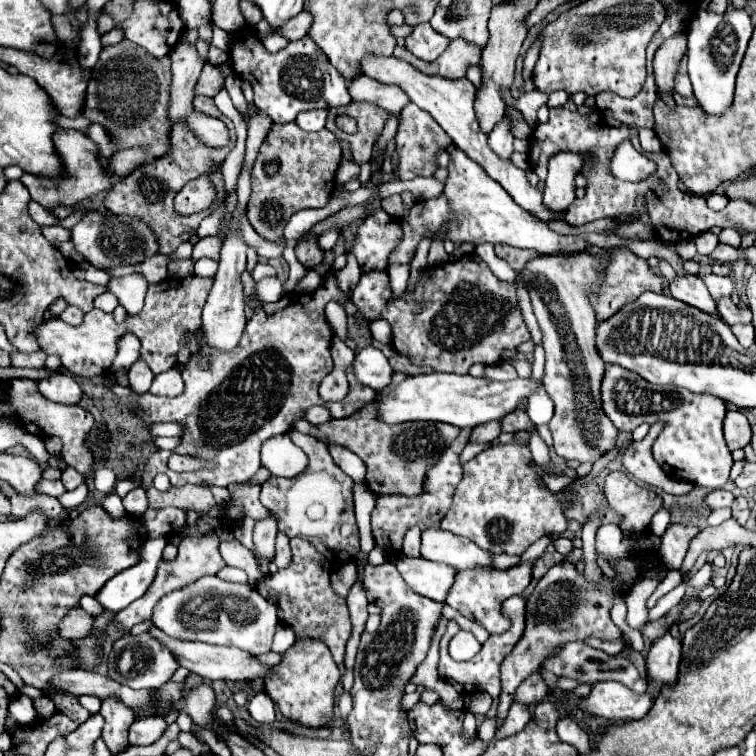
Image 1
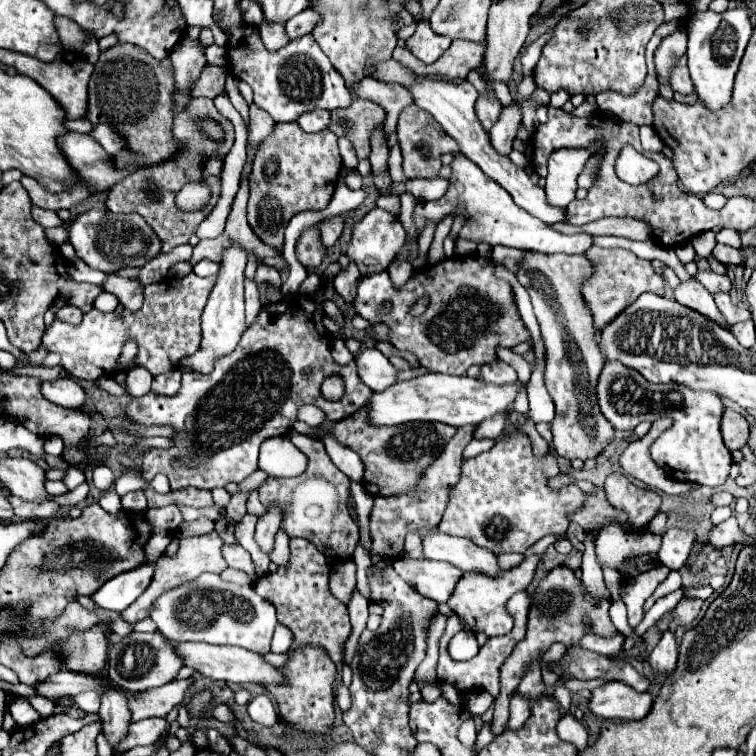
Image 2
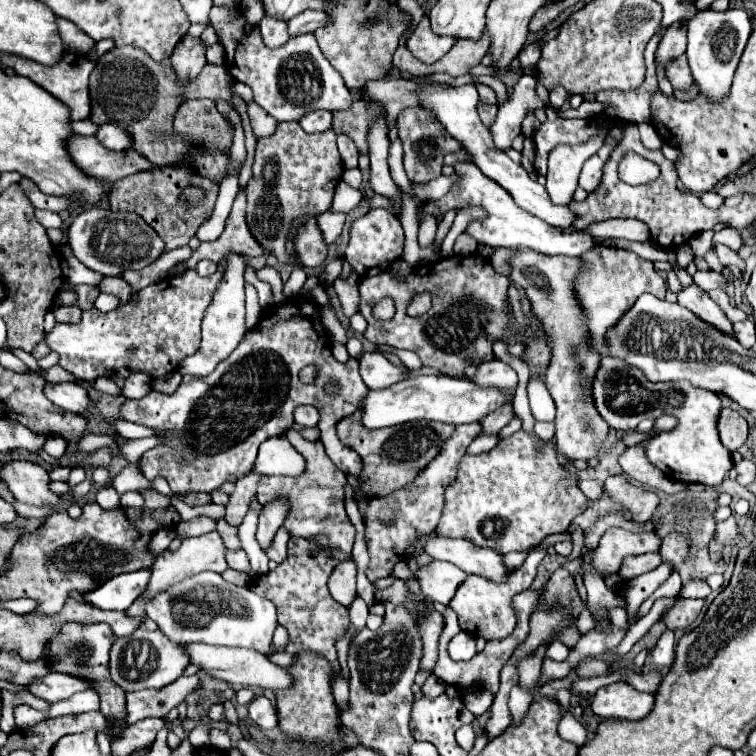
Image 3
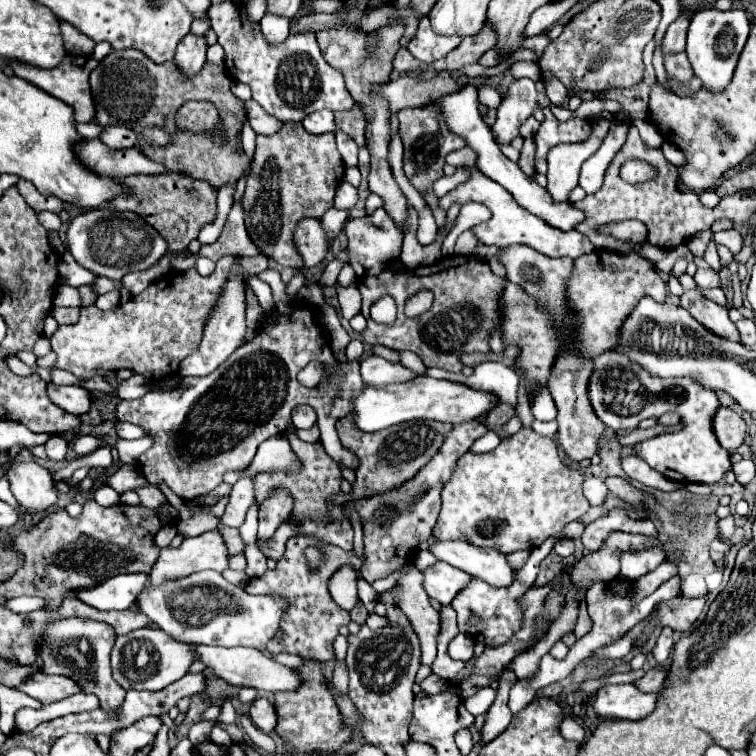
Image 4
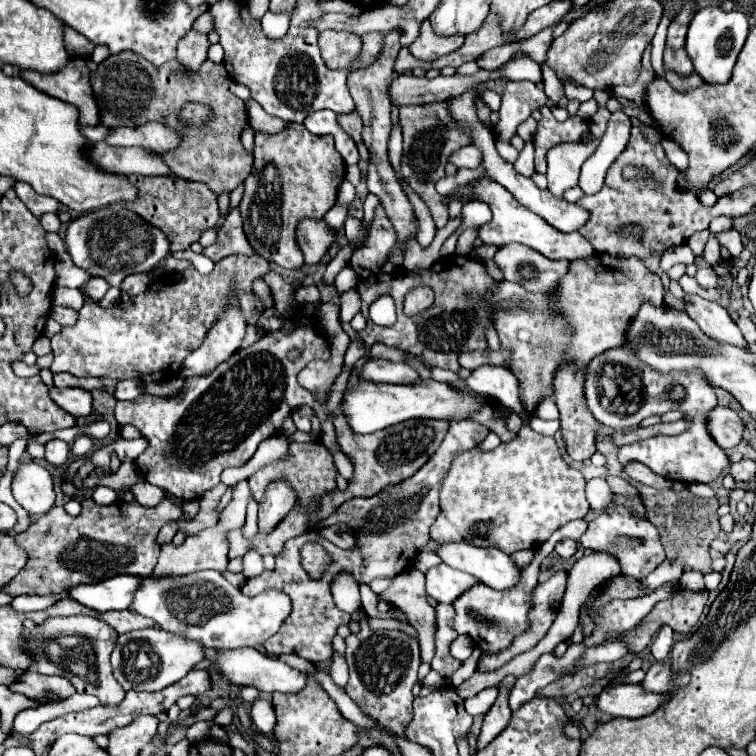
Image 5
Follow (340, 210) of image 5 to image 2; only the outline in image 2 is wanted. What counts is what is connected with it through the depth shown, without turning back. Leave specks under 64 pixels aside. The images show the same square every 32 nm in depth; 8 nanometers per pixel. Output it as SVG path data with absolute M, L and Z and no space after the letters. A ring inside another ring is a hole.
M330 216L328 220L322 220L320 226L324 226L324 230L320 230L320 240L326 248L334 246L334 242L340 238L342 234L342 220L336 220L336 216Z

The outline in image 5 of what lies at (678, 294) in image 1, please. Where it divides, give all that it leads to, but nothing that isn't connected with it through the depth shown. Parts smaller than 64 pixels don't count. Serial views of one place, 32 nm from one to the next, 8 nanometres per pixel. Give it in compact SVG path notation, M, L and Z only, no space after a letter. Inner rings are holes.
M686 294L684 296L684 308L686 308L688 316L692 316L692 320L698 322L698 326L702 328L702 332L706 336L710 336L718 342L746 348L746 342L742 338L738 326L732 322L730 314L720 304L704 300L696 294Z

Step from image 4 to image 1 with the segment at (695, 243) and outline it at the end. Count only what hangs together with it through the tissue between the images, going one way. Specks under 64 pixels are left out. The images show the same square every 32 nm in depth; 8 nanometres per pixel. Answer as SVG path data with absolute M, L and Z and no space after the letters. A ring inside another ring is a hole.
M702 232L702 234L694 236L694 242L696 242L698 252L700 252L702 256L708 256L708 254L720 244L720 240L718 240L718 236L716 236L714 232Z

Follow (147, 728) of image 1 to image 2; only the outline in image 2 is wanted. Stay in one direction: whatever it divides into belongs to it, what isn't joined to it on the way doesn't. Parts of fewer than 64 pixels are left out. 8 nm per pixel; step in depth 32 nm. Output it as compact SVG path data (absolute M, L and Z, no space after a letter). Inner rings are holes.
M148 718L140 722L132 722L128 730L128 738L118 744L116 752L126 752L128 748L142 746L142 744L154 744L160 740L160 736L166 732L168 724L164 718Z

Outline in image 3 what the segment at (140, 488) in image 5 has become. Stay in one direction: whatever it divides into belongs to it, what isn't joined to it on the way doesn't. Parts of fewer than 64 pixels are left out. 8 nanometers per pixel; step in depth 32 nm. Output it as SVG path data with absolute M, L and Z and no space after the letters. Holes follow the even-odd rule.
M148 488L148 490L142 490L142 496L146 500L146 508L154 510L154 508L164 508L164 506L170 506L172 500L170 496L164 496L160 492L156 492L154 488Z

